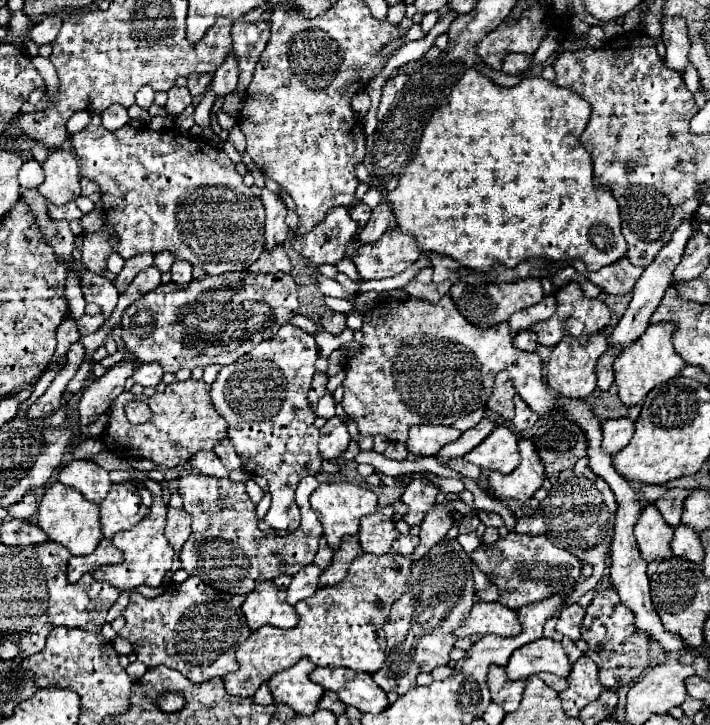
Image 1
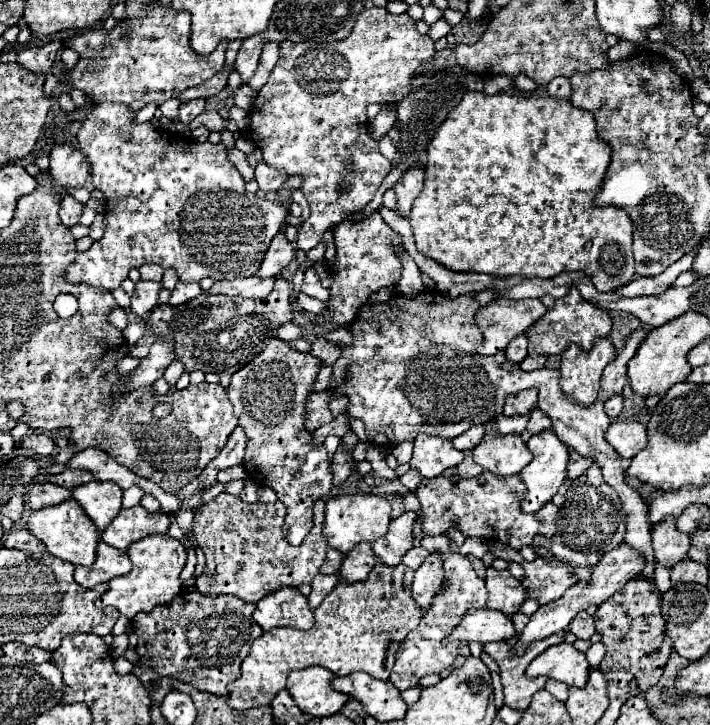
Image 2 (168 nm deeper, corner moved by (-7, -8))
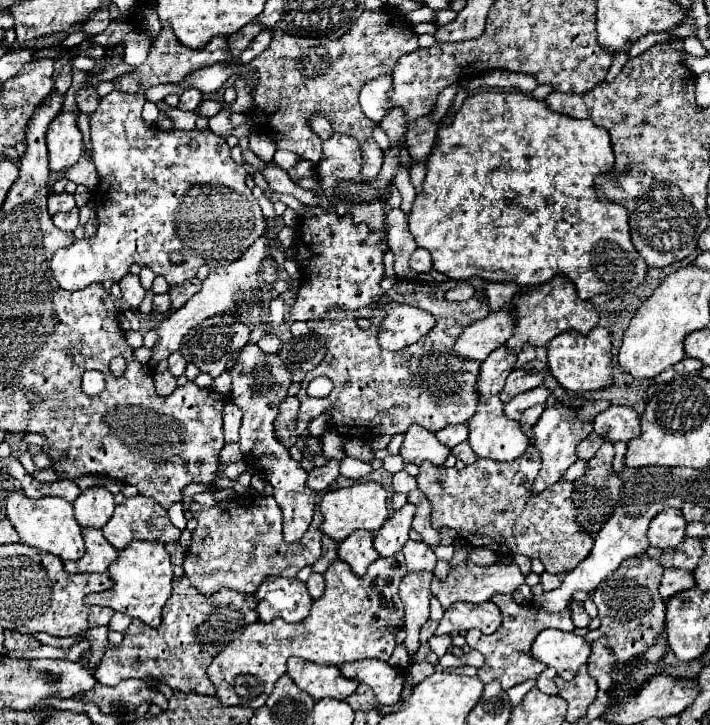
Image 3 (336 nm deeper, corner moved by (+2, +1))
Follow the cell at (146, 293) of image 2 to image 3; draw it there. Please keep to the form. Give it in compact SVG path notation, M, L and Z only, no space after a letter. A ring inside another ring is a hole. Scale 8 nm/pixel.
M126 275L122 281L120 281L120 289L122 289L122 299L132 307L132 309L138 309L142 299L144 299L144 287L140 283L140 277L138 275Z

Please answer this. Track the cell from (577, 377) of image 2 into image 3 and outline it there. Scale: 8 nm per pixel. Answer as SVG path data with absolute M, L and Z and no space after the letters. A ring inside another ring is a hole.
M594 327L586 335L566 331L548 343L548 369L556 381L570 393L582 395L586 391L598 391L612 385L612 363L610 363L610 333L604 327Z

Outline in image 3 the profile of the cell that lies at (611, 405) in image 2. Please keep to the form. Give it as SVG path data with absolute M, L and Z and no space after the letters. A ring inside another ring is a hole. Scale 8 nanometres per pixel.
M586 401L580 409L570 409L563 403L554 403L544 409L542 417L538 419L538 425L532 427L532 445L538 449L542 459L542 469L532 483L532 493L540 493L542 489L560 481L562 473L578 459L576 445L592 433L592 419L598 413L606 411L608 407L610 407L610 401Z

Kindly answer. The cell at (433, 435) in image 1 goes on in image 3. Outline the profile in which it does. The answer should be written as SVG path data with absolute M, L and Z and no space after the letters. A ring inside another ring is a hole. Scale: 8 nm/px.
M412 425L404 435L404 445L400 455L406 463L420 465L422 461L430 461L434 465L442 465L450 455L450 449L442 445L434 433L426 431L420 425Z

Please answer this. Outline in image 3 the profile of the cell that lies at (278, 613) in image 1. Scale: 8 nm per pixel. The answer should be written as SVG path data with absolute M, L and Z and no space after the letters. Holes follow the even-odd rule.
M266 577L254 597L260 621L272 621L276 617L284 621L304 621L312 605L306 585L298 579L284 577Z

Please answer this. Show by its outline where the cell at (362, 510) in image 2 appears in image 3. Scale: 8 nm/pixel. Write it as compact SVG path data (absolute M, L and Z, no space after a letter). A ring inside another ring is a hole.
M368 481L368 483L354 483L346 489L334 489L334 491L326 491L322 501L320 501L320 511L324 515L324 521L320 525L320 531L324 535L330 535L332 539L336 539L338 543L342 539L346 539L352 531L356 529L366 529L366 531L374 531L380 529L386 521L388 509L386 509L386 491L380 483L376 481Z

